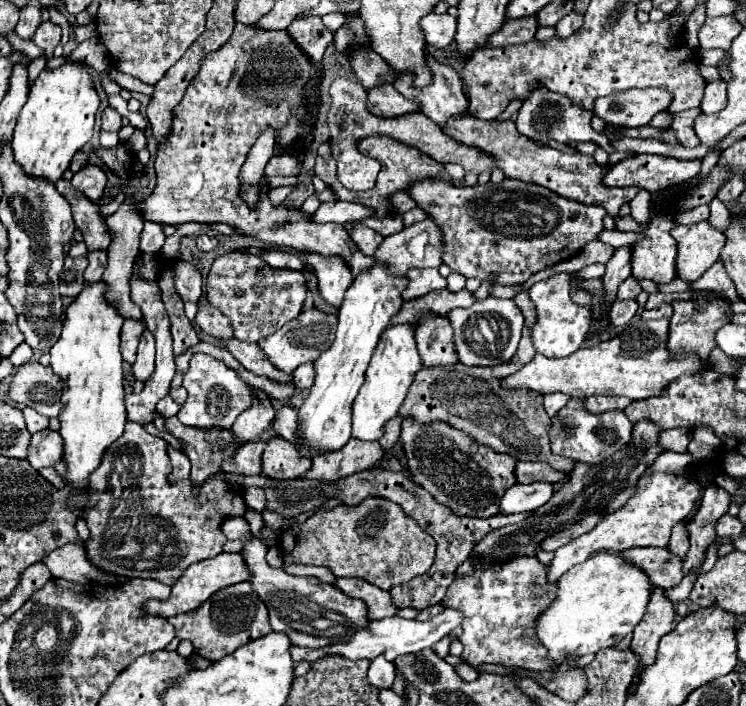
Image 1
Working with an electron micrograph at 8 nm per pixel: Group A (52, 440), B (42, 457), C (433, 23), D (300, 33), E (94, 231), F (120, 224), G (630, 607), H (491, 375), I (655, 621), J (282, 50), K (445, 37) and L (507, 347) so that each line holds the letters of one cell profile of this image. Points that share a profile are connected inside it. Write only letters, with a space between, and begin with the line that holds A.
A B
C K
D
E
F
G
H
I
J
L

